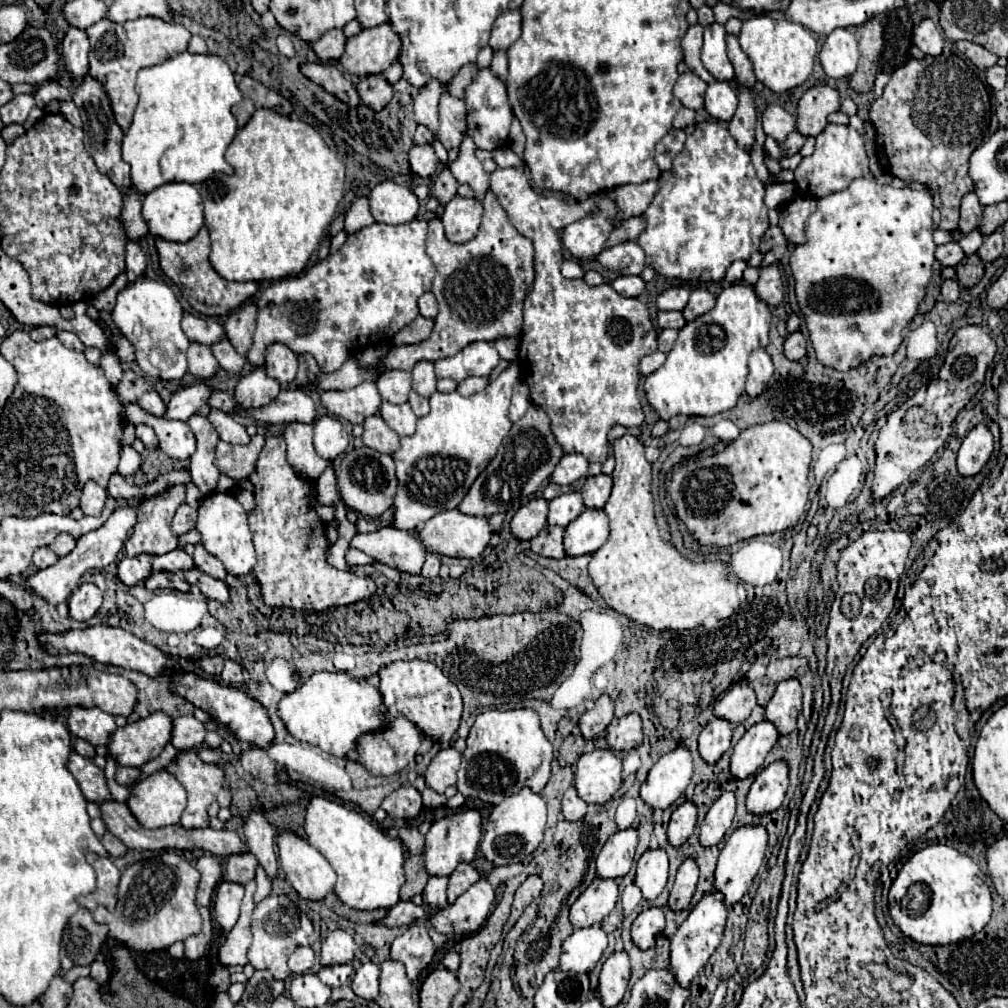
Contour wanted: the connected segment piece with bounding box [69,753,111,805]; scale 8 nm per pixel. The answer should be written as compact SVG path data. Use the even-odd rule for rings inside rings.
M73 753L69 759L69 771L77 779L87 801L93 801L99 805L111 801L111 793L109 793L103 769L99 769L91 759Z

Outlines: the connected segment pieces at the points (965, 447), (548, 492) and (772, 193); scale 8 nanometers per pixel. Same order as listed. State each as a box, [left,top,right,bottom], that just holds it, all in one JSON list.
[[957,425,993,475],[543,483,573,501],[765,183,797,225]]

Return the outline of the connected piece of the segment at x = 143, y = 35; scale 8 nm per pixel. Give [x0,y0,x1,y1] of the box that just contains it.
[85,17,191,131]

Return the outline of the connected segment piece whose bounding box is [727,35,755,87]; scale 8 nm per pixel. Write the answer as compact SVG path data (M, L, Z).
M727 35L727 51L729 51L729 59L735 67L735 77L741 85L753 87L755 85L755 75L753 75L753 65L749 61L749 57L743 53L739 39L735 35Z

